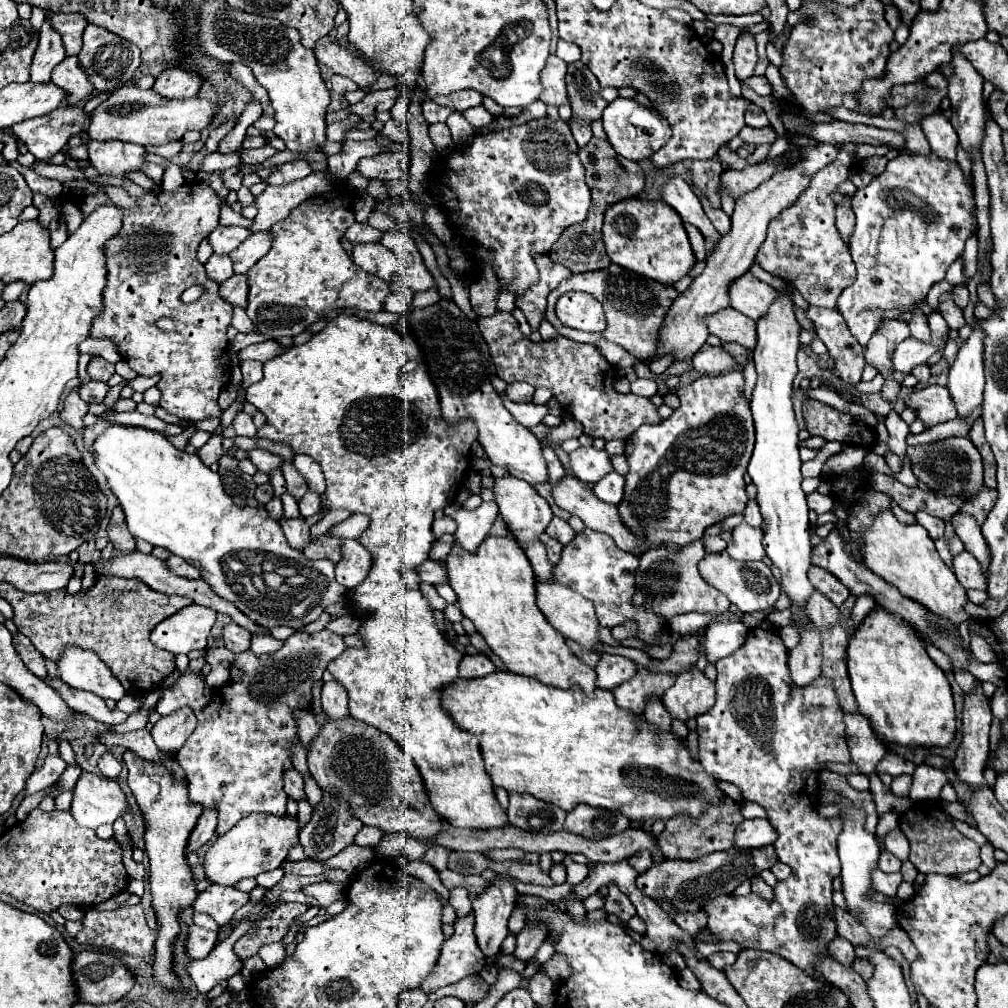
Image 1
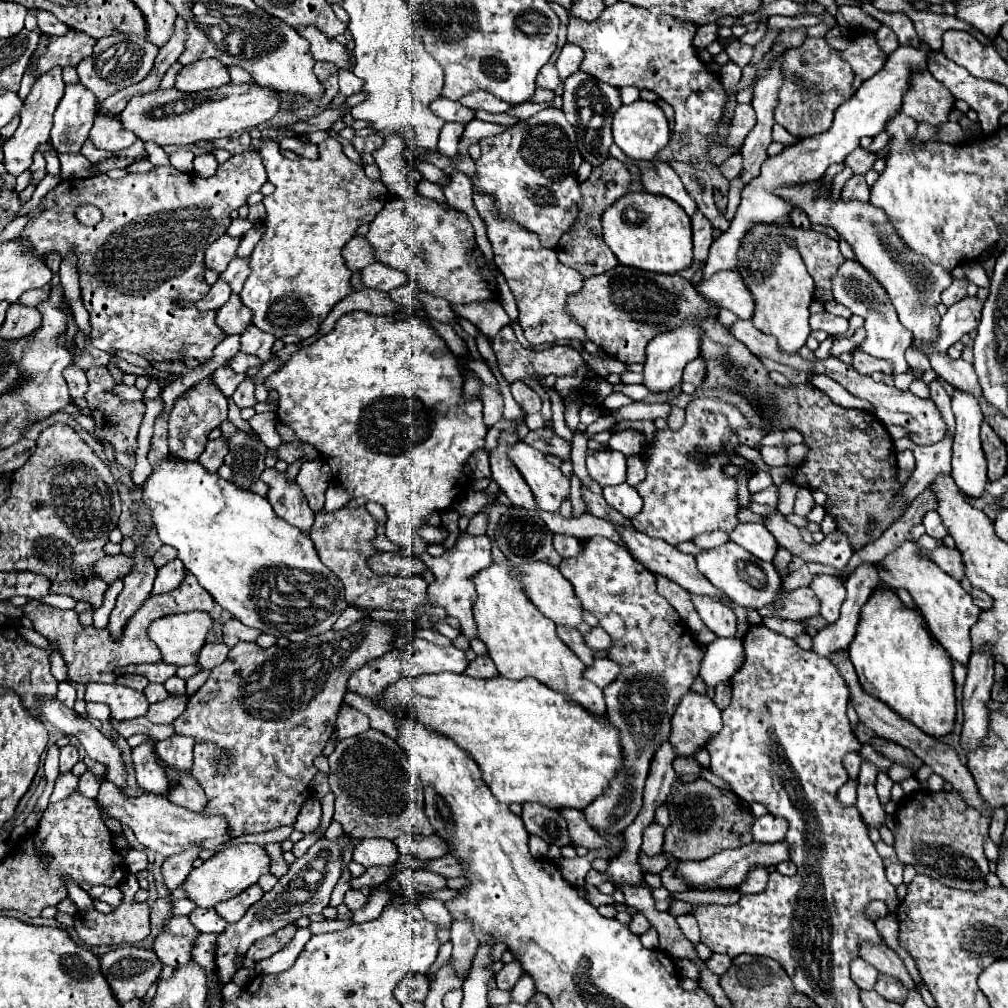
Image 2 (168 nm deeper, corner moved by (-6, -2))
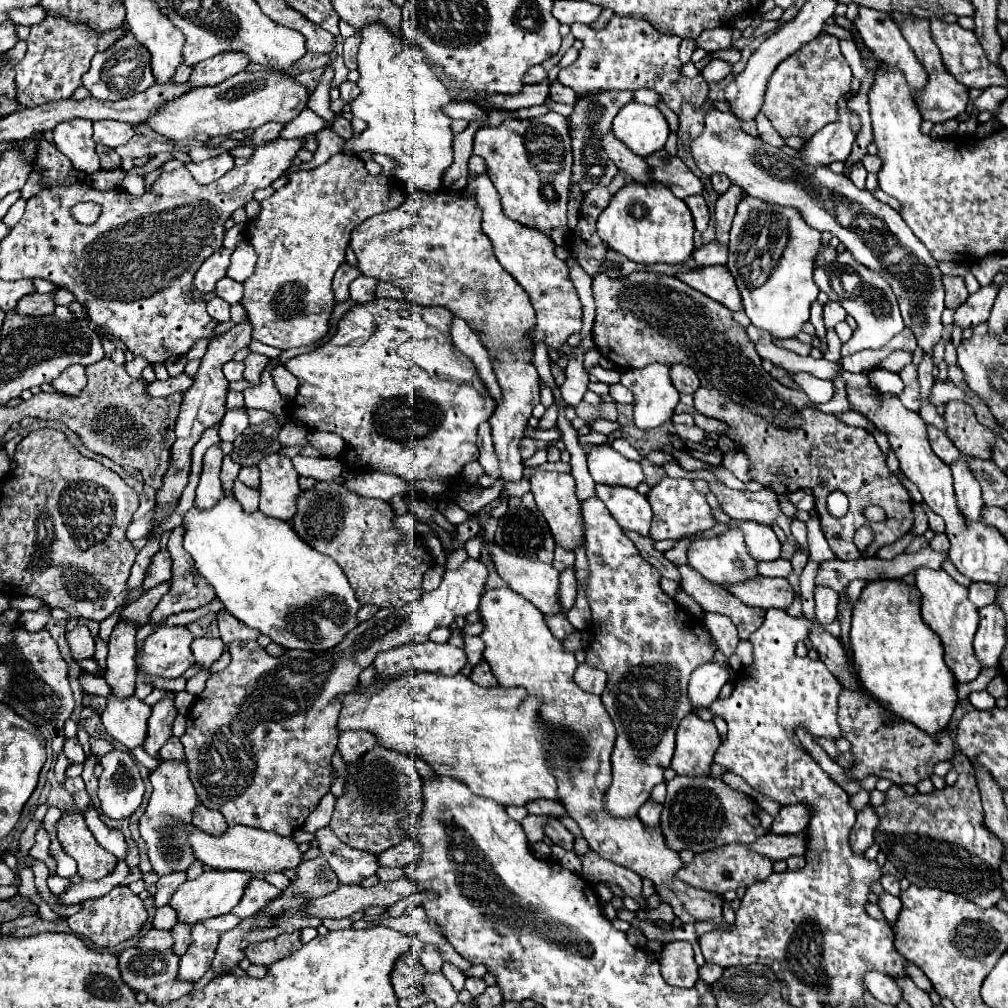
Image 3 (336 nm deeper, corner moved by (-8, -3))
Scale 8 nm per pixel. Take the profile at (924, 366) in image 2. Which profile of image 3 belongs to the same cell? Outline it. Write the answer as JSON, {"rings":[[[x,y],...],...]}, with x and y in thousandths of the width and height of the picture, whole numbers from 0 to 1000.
{"rings":[[[896,326],[888,336],[884,336],[884,338],[882,338],[882,342],[886,344],[886,348],[896,346],[896,348],[906,350],[906,348],[908,348],[908,344],[910,344],[910,338],[908,338],[908,334],[906,334],[906,330],[904,330],[902,326]]]}

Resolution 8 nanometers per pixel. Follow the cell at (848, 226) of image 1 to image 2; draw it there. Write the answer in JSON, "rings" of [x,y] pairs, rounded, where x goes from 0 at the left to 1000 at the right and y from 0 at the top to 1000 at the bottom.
{"rings":[[[844,175],[840,183],[836,185],[834,190],[836,198],[852,198],[852,200],[862,200],[862,185],[858,181],[858,175]]]}

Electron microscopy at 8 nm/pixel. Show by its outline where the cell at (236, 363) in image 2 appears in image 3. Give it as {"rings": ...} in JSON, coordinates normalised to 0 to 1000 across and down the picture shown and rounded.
{"rings":[[[227,358],[223,364],[221,364],[221,370],[225,374],[225,378],[237,378],[241,374],[241,360],[235,360],[235,358]]]}

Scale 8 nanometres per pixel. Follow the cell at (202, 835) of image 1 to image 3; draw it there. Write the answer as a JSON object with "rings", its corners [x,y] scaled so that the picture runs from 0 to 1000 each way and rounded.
{"rings":[[[168,866],[166,870],[160,870],[156,874],[156,886],[152,890],[154,900],[162,900],[166,898],[166,894],[170,892],[170,886],[174,886],[174,882],[186,872],[184,866]]]}

